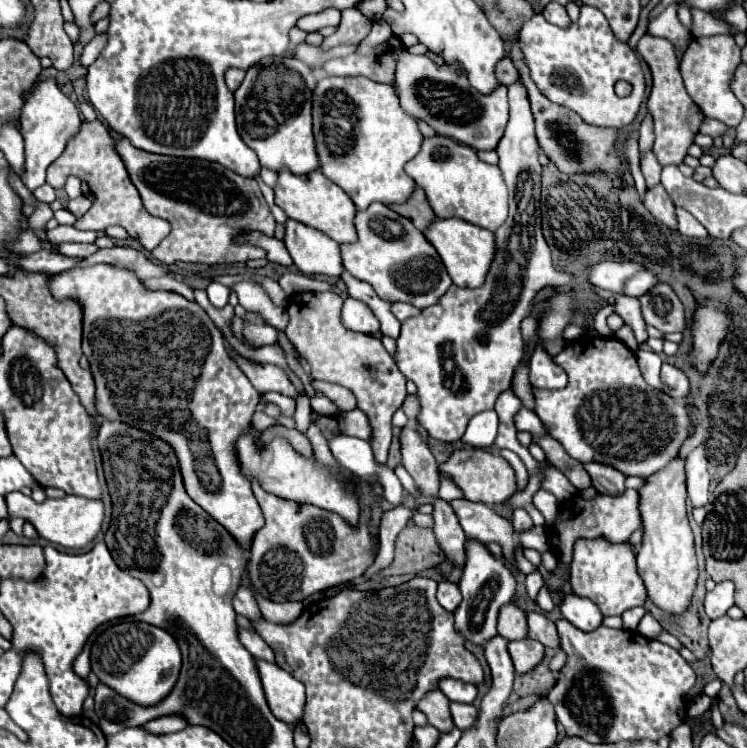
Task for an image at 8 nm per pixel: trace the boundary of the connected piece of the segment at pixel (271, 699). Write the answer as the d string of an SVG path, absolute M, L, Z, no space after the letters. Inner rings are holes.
M256 661L266 693L266 701L274 713L274 717L282 719L288 725L298 725L304 715L306 693L304 685L296 681L294 675L286 673L278 665L270 665L264 661Z

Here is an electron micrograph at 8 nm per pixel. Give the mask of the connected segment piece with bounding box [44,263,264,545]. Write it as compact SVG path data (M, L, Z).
M98 263L62 273L44 273L44 277L56 301L72 299L82 307L82 351L90 361L96 381L96 415L100 419L128 423L166 441L178 457L184 489L192 501L224 525L242 545L250 545L254 531L264 525L264 515L240 467L236 441L248 429L260 395L248 383L242 369L236 367L236 361L230 359L222 333L208 313L196 301L174 291L152 291L144 287L142 279L128 267Z

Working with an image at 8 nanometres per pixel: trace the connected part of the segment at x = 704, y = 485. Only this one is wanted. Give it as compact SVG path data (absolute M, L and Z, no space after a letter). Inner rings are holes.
M696 447L686 457L686 487L688 487L688 499L692 507L700 507L708 503L710 495L710 475L708 475L708 463L704 447Z

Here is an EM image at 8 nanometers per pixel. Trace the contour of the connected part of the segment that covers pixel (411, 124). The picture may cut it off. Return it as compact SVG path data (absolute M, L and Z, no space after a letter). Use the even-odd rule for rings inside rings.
M324 77L316 85L314 93L314 139L316 139L316 153L320 161L320 171L336 183L352 201L354 205L364 211L370 203L380 201L384 205L402 205L410 199L416 189L416 181L404 171L408 159L414 159L422 147L422 133L418 129L416 119L404 115L398 103L396 89L392 85L376 83L366 77Z

